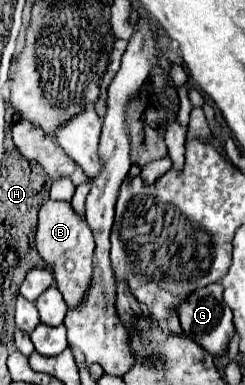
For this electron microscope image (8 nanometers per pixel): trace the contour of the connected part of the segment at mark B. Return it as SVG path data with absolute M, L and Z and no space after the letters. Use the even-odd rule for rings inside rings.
M48 200L40 206L38 212L38 230L36 230L36 248L42 260L52 268L58 290L64 296L64 302L72 308L82 302L84 292L88 290L92 278L92 254L94 238L88 222L74 212L70 202Z

